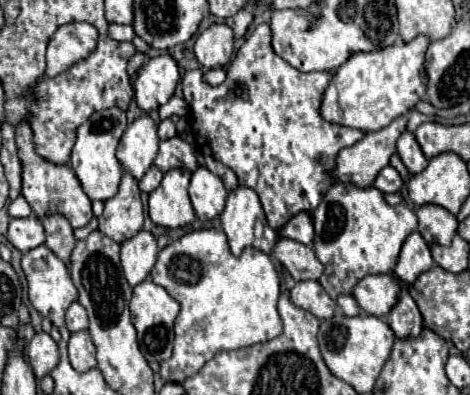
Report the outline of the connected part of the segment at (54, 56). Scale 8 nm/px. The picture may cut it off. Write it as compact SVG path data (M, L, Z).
M66 23L52 35L46 51L46 75L64 73L74 61L86 59L98 43L98 31L90 23Z

